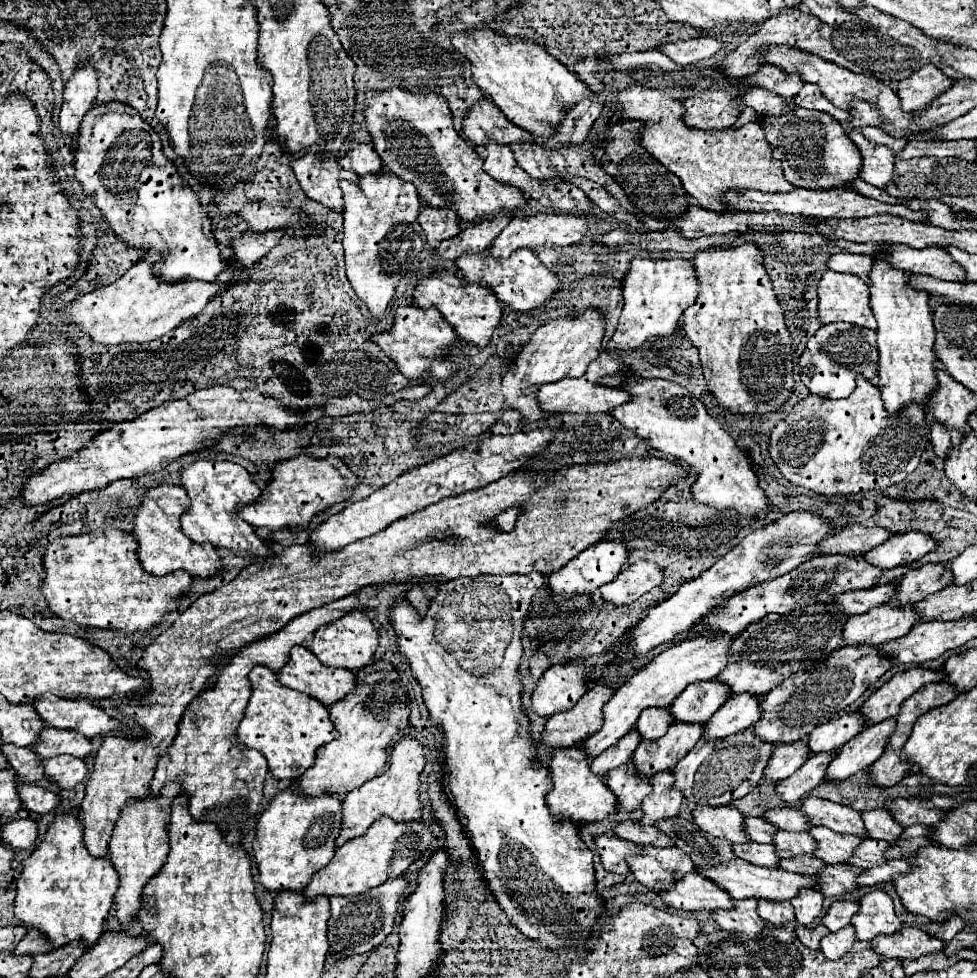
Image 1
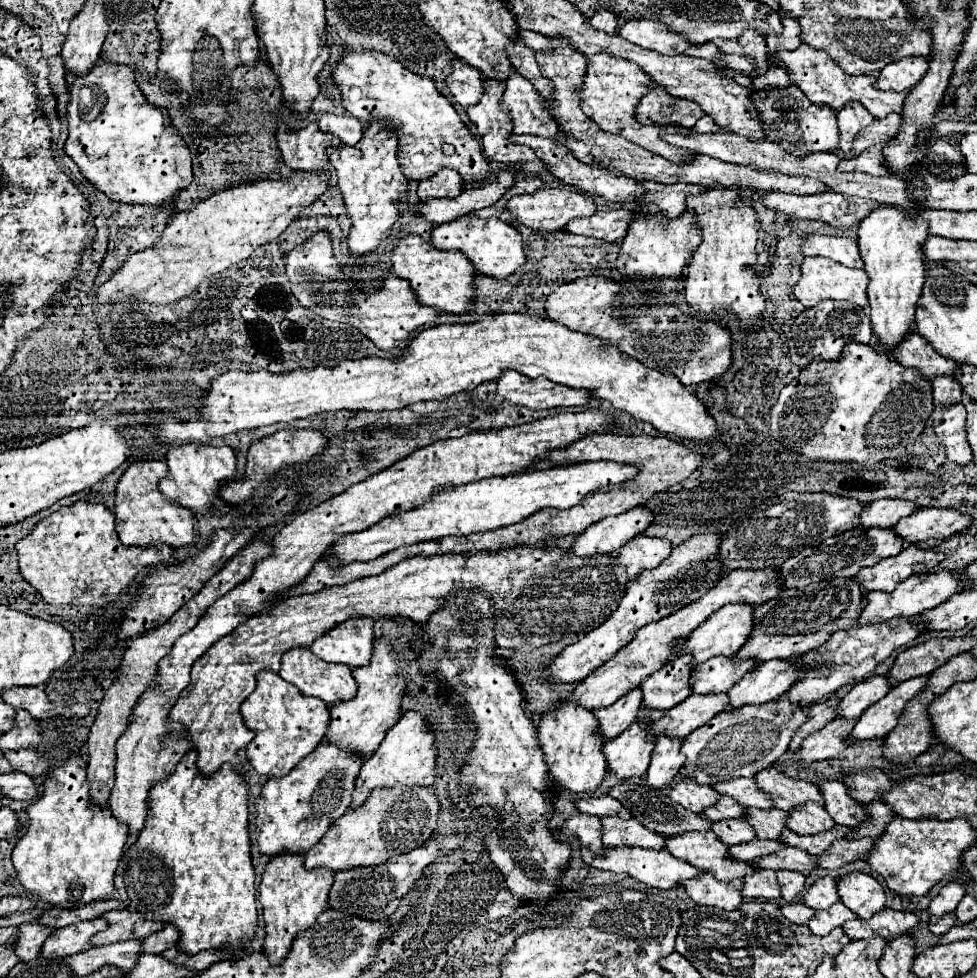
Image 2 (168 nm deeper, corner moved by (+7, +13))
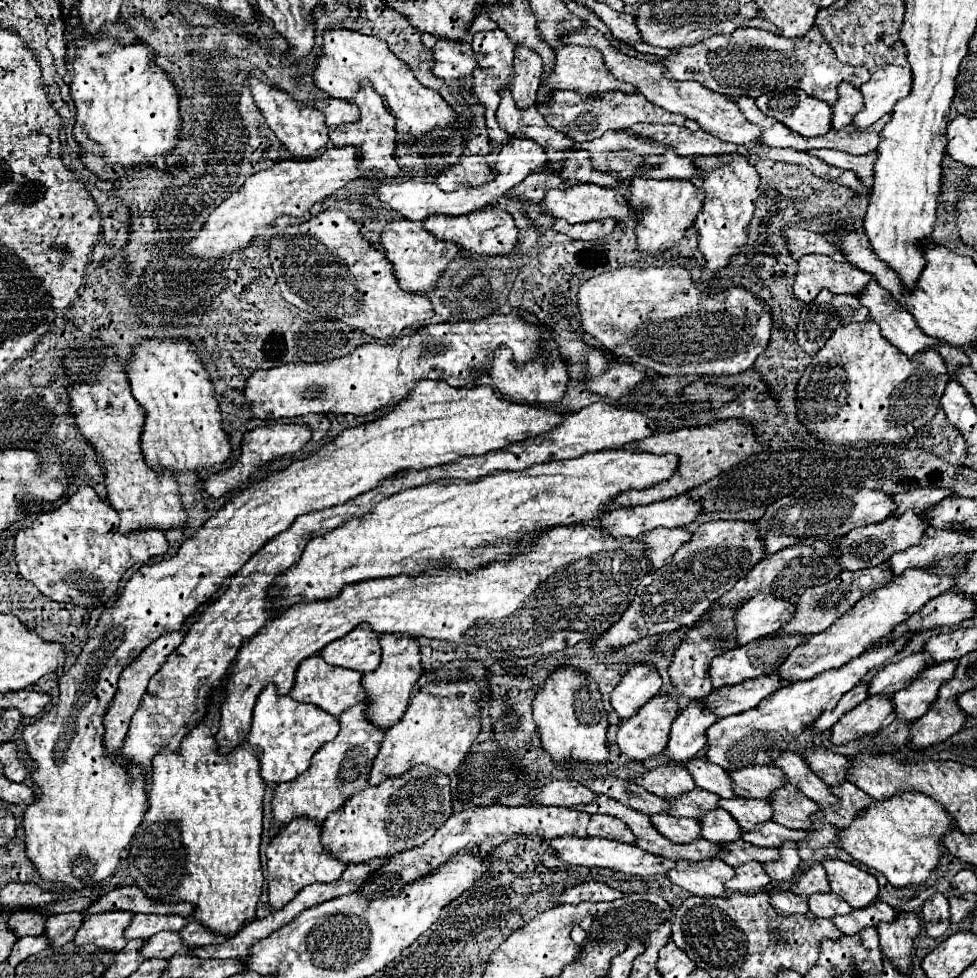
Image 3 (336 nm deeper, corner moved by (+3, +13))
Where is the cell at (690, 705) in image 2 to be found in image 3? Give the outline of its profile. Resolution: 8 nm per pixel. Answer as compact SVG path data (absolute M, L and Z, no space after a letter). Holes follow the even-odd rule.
M778 673L772 675L762 675L758 679L742 681L738 685L722 687L718 693L710 693L706 697L706 707L716 713L718 717L728 717L736 715L748 709L758 707L758 703L778 689L786 687L786 679L782 679Z

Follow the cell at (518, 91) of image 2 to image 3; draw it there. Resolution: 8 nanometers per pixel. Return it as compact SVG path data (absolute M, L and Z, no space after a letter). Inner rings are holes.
M516 45L512 65L514 65L514 85L510 85L510 89L518 107L534 105L534 97L542 75L540 55L524 45Z

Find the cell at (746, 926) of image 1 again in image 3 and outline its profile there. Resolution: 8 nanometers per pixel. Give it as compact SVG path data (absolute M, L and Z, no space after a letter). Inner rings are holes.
M720 859L676 861L676 867L666 877L692 895L724 897L724 881L734 877L734 869Z

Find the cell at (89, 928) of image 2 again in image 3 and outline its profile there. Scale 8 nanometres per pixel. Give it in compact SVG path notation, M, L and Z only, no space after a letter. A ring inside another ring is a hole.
M106 911L98 915L88 915L82 923L82 927L76 933L76 945L92 943L96 947L122 951L126 947L124 931L132 921L130 911Z

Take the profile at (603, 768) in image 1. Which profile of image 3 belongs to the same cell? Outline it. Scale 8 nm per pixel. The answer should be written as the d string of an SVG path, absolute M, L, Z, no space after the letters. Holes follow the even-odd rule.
M638 663L634 665L612 691L610 703L620 719L632 717L648 699L658 695L662 687L662 677L654 665Z

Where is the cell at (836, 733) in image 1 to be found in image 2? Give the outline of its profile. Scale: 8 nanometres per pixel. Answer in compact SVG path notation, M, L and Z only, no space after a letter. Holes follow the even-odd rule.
M884 675L868 677L856 683L850 689L850 693L844 699L840 699L836 717L858 719L862 715L862 709L866 709L866 705L874 705L874 701L880 701L888 691L890 691L890 683Z

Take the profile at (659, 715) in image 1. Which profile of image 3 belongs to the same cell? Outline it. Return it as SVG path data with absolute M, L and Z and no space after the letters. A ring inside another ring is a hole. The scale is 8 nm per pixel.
M724 605L724 607L718 607L710 613L704 613L696 625L684 635L680 647L676 649L676 655L672 659L672 665L668 669L670 677L672 677L672 683L674 687L688 699L704 699L710 695L712 691L712 683L710 683L710 675L708 675L708 669L710 669L710 661L718 655L722 655L724 651L730 651L734 649L734 613L738 613L738 605L736 607L730 607L730 605Z

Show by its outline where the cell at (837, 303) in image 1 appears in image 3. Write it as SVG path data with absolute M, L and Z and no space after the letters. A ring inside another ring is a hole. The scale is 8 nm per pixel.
M806 255L798 259L794 295L804 303L812 301L822 289L858 295L870 279L870 273L854 267L848 261L840 263L828 255Z

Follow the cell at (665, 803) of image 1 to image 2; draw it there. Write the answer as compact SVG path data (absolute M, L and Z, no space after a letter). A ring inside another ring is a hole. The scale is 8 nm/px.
M660 735L656 739L652 761L648 767L648 777L646 777L648 787L654 789L668 787L678 775L682 763L684 763L684 755L680 753L680 739L670 739L666 735Z

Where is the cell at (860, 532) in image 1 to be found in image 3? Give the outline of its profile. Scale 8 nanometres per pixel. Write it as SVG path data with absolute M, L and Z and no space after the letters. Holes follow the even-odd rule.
M922 487L922 489L914 489L914 491L906 491L900 495L894 495L894 501L898 503L898 509L894 511L894 515L902 515L908 509L912 509L914 513L924 513L930 507L934 507L936 503L940 503L944 497L950 497L950 489L942 489L942 487Z

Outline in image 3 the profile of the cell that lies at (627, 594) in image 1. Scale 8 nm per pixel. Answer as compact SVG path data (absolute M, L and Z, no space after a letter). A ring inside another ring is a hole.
M660 527L660 529L654 529L654 531L648 531L642 535L642 541L648 545L646 549L646 555L650 559L650 565L652 569L660 569L662 565L666 565L674 553L684 545L688 543L692 537L692 533L684 527L678 527L678 529L666 529L666 527Z

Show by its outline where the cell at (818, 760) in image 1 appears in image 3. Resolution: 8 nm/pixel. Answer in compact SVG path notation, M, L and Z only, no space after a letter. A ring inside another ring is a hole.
M874 695L848 711L834 727L832 727L832 743L844 745L862 735L876 733L888 727L896 719L890 695Z

